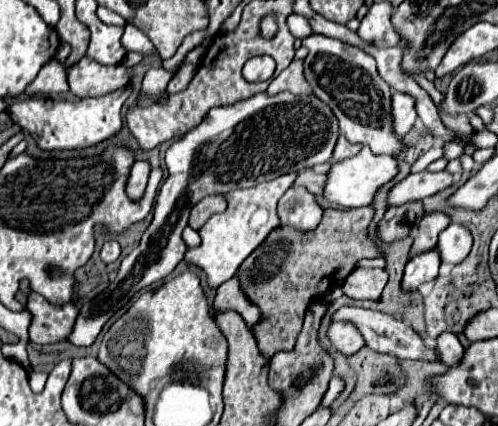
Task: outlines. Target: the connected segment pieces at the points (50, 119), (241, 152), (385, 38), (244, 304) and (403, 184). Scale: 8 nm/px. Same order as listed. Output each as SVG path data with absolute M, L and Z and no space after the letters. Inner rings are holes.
M117 89L109 95L95 99L79 99L79 101L53 101L31 97L25 101L17 101L11 105L11 117L19 127L27 129L35 139L39 149L57 151L57 149L85 149L95 147L101 141L111 139L121 131L121 107L129 95L129 89Z
M257 93L245 101L211 109L205 119L187 135L177 139L165 155L169 177L161 185L155 215L143 233L137 249L123 261L117 279L93 301L81 307L75 329L69 335L73 345L91 345L103 325L141 289L165 279L181 263L187 245L182 239L189 211L207 195L223 195L239 187L253 187L285 173L299 173L331 159L339 137L337 119L315 95L265 95Z
M389 1L373 3L373 7L361 19L361 25L357 29L357 35L361 37L361 41L367 45L373 45L373 47L379 47L379 49L399 45L401 37L397 37L393 25L389 21L391 13L393 13L393 7L389 7Z
M233 277L229 283L225 283L217 289L213 309L215 309L215 313L223 313L223 311L233 309L233 311L241 313L245 319L249 319L249 325L255 325L261 319L261 311L255 305L251 305L243 297L243 293L239 291L239 279L237 277Z
M447 171L411 173L389 189L387 201L389 201L389 207L403 205L409 201L421 201L429 195L435 195L435 193L447 189L451 183L453 183L453 175L449 175Z

